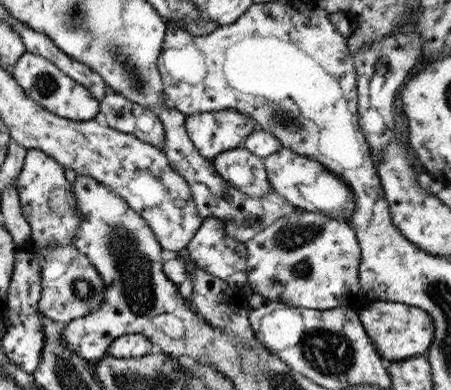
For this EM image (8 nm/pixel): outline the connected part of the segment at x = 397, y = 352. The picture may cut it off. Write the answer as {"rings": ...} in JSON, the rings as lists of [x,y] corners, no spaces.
{"rings":[[[375,300],[357,310],[357,313],[363,329],[373,341],[373,345],[377,347],[384,363],[427,356],[427,348],[433,340],[435,329],[433,329],[433,319],[425,309],[399,302]]]}

